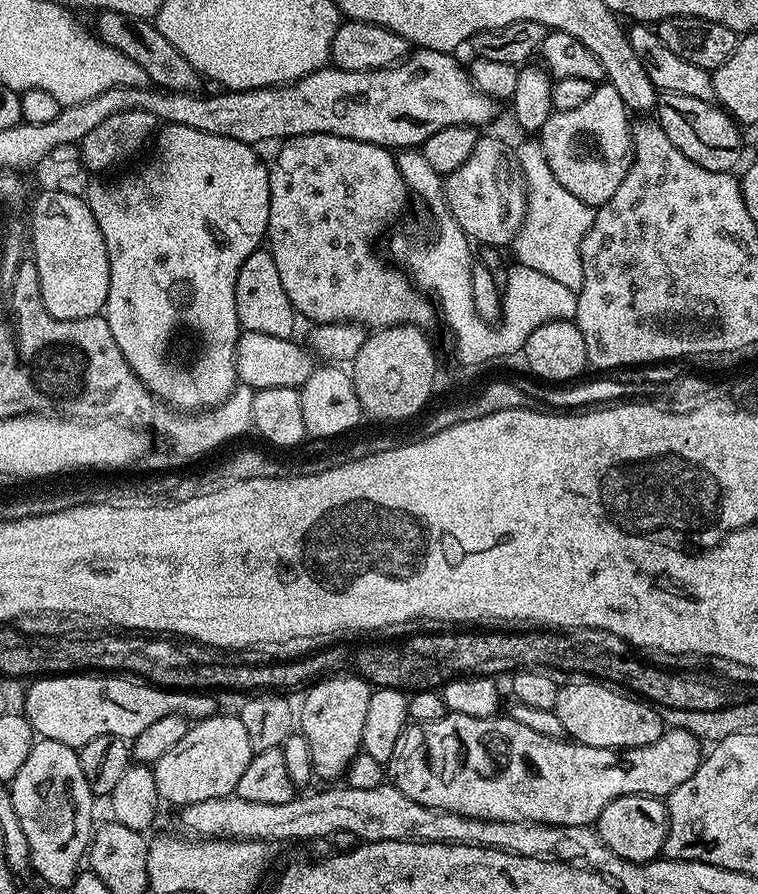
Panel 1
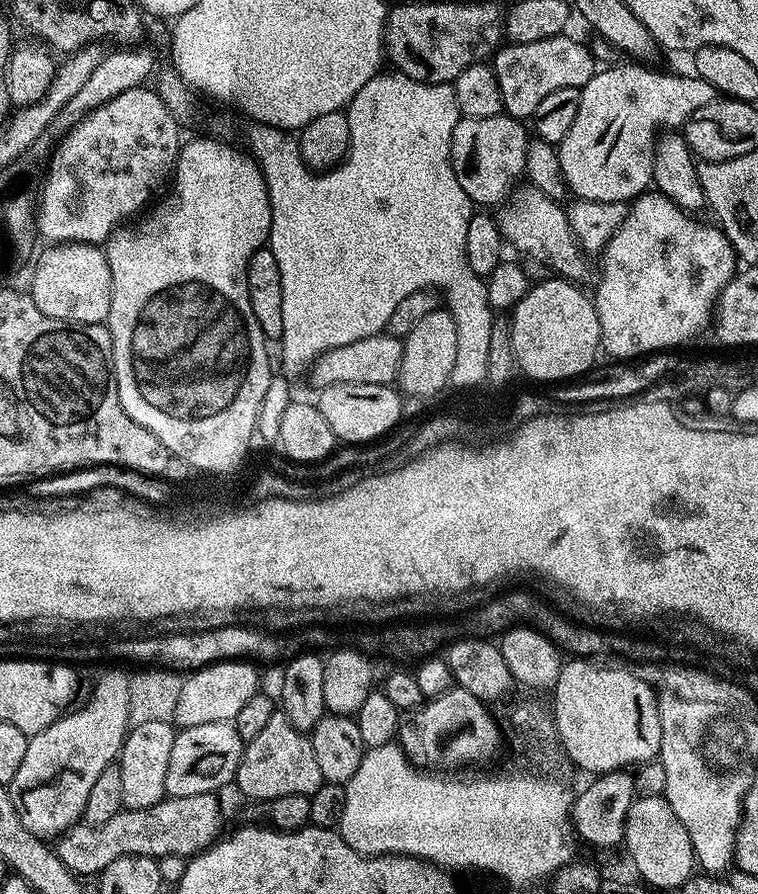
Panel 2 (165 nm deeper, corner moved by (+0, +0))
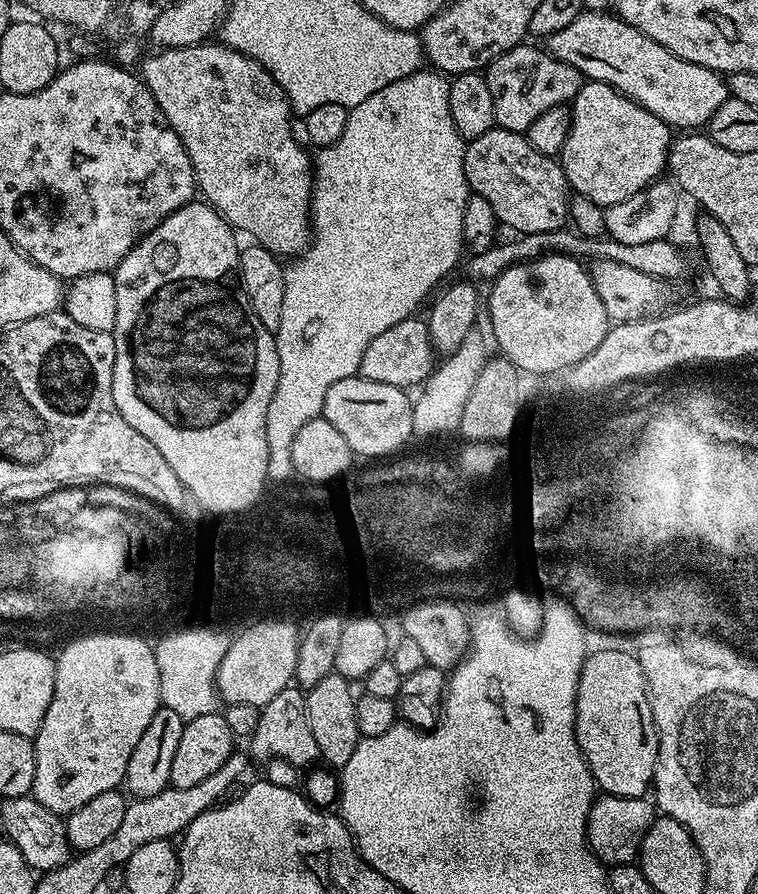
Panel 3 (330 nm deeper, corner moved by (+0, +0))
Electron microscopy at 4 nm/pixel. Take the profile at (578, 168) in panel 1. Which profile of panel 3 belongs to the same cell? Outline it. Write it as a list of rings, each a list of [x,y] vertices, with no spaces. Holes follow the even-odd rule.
[[[588,80],[584,85],[582,85],[582,87],[578,90],[578,94],[575,98],[573,98],[570,107],[572,109],[570,130],[568,131],[568,137],[564,143],[563,150],[560,151],[558,159],[560,162],[560,167],[564,169],[564,177],[568,180],[568,187],[573,193],[575,193],[575,195],[590,198],[590,202],[594,202],[595,204],[599,204],[601,206],[617,204],[618,202],[622,202],[626,198],[630,198],[634,194],[641,192],[643,188],[648,187],[649,184],[653,183],[653,181],[659,177],[656,175],[658,175],[660,171],[662,173],[665,171],[668,163],[668,148],[671,146],[674,139],[674,132],[670,125],[664,122],[662,118],[658,118],[652,114],[650,110],[646,110],[643,106],[641,106],[641,104],[634,102],[628,96],[623,96],[623,94],[620,93],[620,91],[614,86],[603,84],[597,80]]]

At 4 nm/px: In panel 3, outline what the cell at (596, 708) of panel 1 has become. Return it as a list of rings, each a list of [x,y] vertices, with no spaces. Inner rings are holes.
[[[604,648],[601,652],[596,652],[585,659],[580,677],[578,678],[578,690],[576,691],[576,741],[584,755],[584,761],[588,763],[588,769],[592,771],[592,777],[596,779],[596,787],[603,795],[606,796],[625,796],[626,798],[634,798],[635,796],[643,797],[644,792],[649,791],[650,785],[653,783],[656,774],[656,759],[658,758],[658,734],[654,726],[654,718],[650,710],[650,702],[648,701],[648,687],[644,681],[642,674],[642,666],[637,662],[635,655],[631,651],[623,652],[620,648]]]

